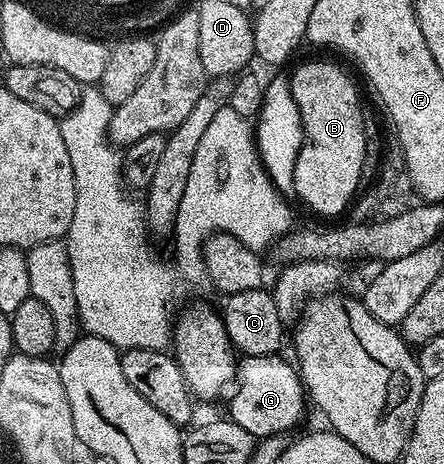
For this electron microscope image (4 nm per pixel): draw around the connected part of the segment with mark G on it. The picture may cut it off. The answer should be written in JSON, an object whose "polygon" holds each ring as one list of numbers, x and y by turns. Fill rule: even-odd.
{"polygon":[[278,353,244,357,237,366,237,377,230,391,232,394,229,418,257,440,294,431,294,426,299,422,299,413,303,410,303,379,299,377,298,369,281,357]]}

